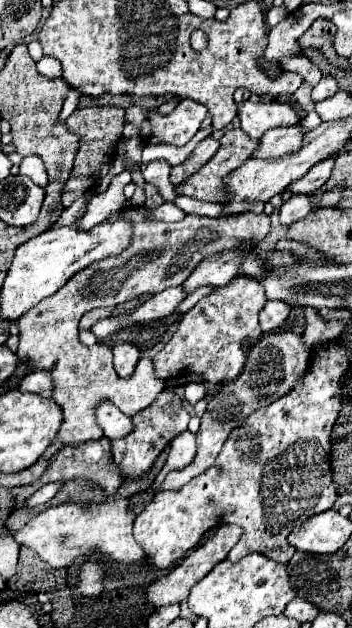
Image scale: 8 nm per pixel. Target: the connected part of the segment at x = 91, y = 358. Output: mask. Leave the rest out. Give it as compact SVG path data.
M124 208L112 212L108 220L112 222L114 218L128 218L132 224L132 242L128 248L118 256L94 262L92 266L76 272L56 294L44 298L18 320L20 342L16 356L30 370L48 370L52 374L52 400L62 408L64 418L54 442L64 446L80 446L82 442L98 440L104 436L94 418L94 408L100 400L110 400L124 414L134 416L136 412L150 406L164 390L164 380L154 378L150 358L140 358L134 374L120 378L112 366L111 347L102 343L82 346L78 340L78 322L86 312L100 306L116 306L142 294L158 294L170 286L180 286L200 260L240 244L252 244L252 248L244 254L244 262L240 262L238 272L258 280L264 278L268 270L278 270L280 266L288 264L326 264L320 252L312 252L308 258L296 258L296 254L284 254L284 250L266 250L260 254L256 244L266 236L270 228L270 218L266 214L244 212L222 218L186 214L184 220L168 224L146 216L142 208Z

